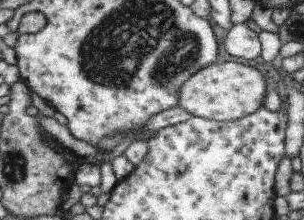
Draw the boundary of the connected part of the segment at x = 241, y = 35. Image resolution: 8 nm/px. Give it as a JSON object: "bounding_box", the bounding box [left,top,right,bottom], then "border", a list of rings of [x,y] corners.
{"bounding_box":[224,23,261,61],"border":[[[245,23],[230,27],[224,35],[224,49],[238,59],[252,61],[261,52],[261,45],[257,33],[250,30]]]}

